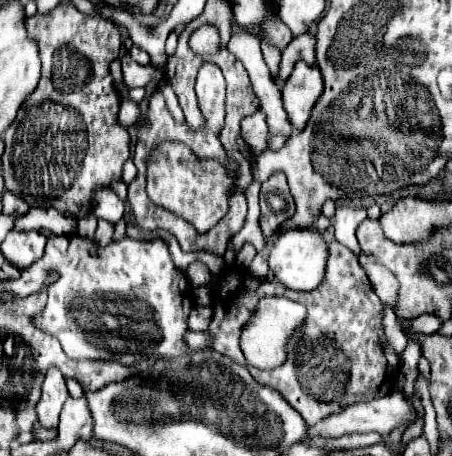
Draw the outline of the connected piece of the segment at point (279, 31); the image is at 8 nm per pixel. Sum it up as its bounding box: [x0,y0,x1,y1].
[250,16,292,52]

